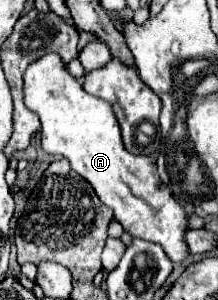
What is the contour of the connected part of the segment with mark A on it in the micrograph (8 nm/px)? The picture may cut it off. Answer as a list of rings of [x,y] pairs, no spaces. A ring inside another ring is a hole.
[[[46,54],[34,60],[24,72],[24,104],[42,122],[42,150],[64,156],[72,170],[96,190],[96,196],[114,212],[114,218],[134,238],[162,244],[172,262],[186,258],[184,232],[188,216],[162,184],[154,156],[130,154],[120,138],[112,106],[98,96],[84,92],[84,86],[68,72],[60,56]]]

